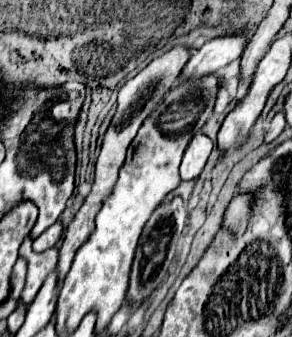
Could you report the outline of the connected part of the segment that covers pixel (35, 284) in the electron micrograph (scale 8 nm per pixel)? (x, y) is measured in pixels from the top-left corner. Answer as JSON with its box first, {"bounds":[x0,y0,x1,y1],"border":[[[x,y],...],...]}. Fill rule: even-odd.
{"bounds":[20,240,58,306],"border":[[[24,240],[20,246],[20,258],[24,258],[28,262],[26,284],[20,294],[20,300],[22,300],[22,304],[30,306],[42,286],[42,280],[52,272],[52,266],[56,266],[58,250],[53,247],[42,253],[36,253],[32,250],[32,240]]]}

